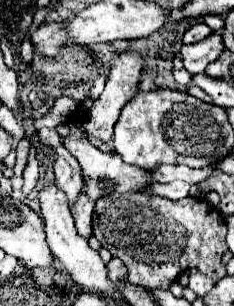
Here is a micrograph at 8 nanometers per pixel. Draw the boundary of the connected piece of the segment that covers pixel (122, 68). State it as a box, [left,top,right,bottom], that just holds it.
[83,52,141,147]

